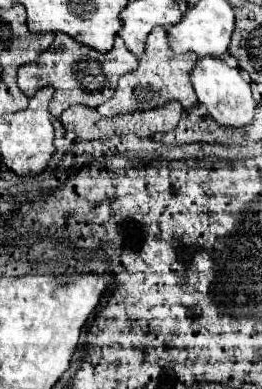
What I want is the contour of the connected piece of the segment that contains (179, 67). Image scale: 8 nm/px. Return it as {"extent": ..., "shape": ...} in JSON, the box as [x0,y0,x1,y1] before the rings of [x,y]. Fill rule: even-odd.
{"extent":[97,29,199,117],"shape":[[[153,29],[151,37],[147,39],[145,55],[139,59],[139,69],[127,77],[121,77],[115,89],[115,95],[109,101],[105,101],[97,111],[105,117],[115,117],[121,113],[157,109],[167,105],[169,101],[177,101],[183,105],[185,111],[189,111],[191,107],[199,105],[191,85],[191,77],[189,77],[195,63],[197,63],[195,53],[185,53],[185,55],[173,53],[171,47],[167,45],[167,33],[163,29]]]}

